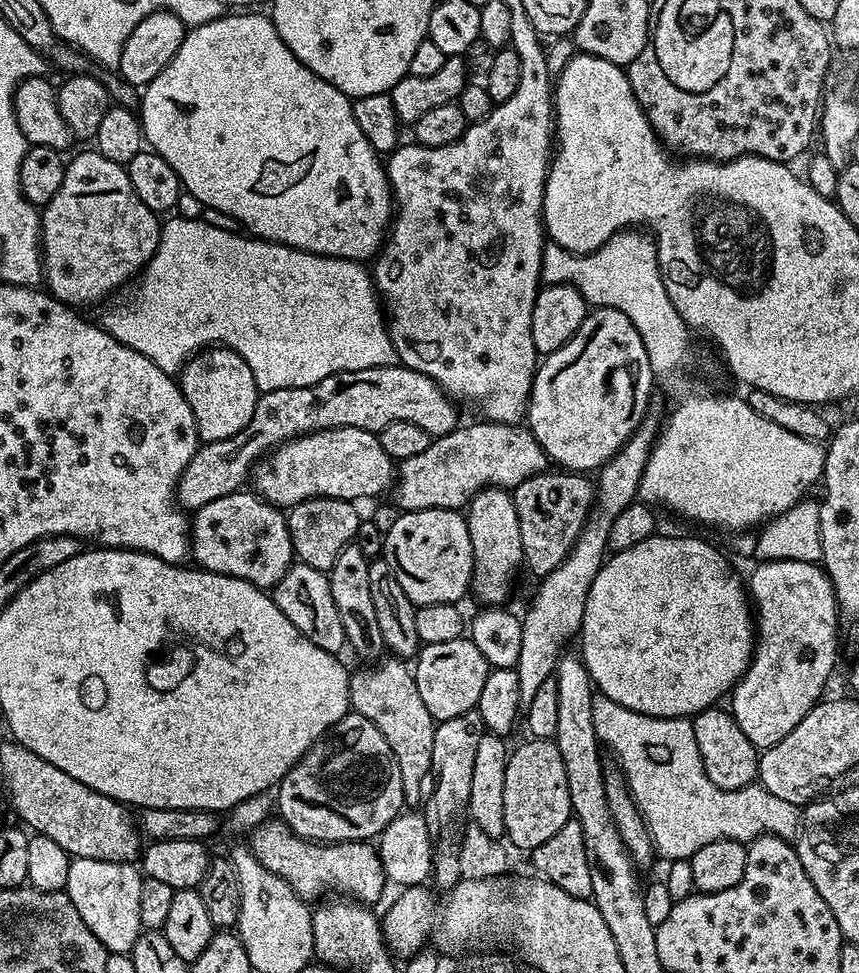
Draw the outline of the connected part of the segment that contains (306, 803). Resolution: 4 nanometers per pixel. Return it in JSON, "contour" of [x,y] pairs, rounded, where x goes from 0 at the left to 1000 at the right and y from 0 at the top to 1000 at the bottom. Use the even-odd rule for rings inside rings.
{"contour":[[[412,731],[363,764],[359,774],[327,800],[321,816],[325,842],[354,863],[375,867],[432,864],[473,830],[459,771],[431,738]]]}

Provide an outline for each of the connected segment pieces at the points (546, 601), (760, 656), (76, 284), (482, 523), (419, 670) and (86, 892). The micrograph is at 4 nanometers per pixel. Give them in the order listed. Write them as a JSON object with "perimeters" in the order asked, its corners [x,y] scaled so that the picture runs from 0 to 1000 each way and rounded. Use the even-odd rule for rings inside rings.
{"perimeters":[[[[759,430],[751,431],[745,441],[726,455],[724,462],[719,462],[719,467],[715,467],[715,471],[707,473],[702,481],[697,482],[698,497],[696,493],[693,498],[694,513],[689,519],[689,527],[686,528],[685,534],[678,541],[678,545],[673,549],[661,572],[639,592],[632,593],[627,597],[629,605],[625,606],[624,614],[620,615],[619,622],[615,625],[615,630],[609,630],[608,669],[603,672],[603,680],[600,684],[603,693],[607,729],[615,729],[626,705],[631,705],[631,701],[644,698],[647,681],[650,681],[653,674],[658,673],[660,666],[657,665],[665,658],[667,661],[668,655],[675,649],[678,635],[682,627],[682,615],[687,615],[687,602],[692,602],[692,594],[703,580],[705,568],[709,566],[708,550],[710,549],[710,541],[715,536],[715,532],[719,532],[719,528],[724,528],[724,524],[729,524],[729,520],[733,520],[742,513],[745,504],[745,492],[752,483],[752,475],[757,471],[765,447],[766,436],[763,436]]],[[[896,576],[879,582],[875,593],[870,593],[868,607],[878,622],[880,665],[875,667],[875,681],[850,712],[850,731],[859,746],[864,746],[864,754],[888,771],[910,763],[960,714],[959,706],[973,687],[976,622],[969,595],[953,579]]],[[[111,154],[91,157],[85,164],[78,165],[68,199],[63,199],[47,218],[49,288],[52,293],[56,291],[55,299],[80,314],[112,312],[125,300],[139,301],[172,272],[186,248],[187,233],[183,219],[175,217],[170,208],[156,199],[146,170],[128,166],[128,162],[119,162],[119,158]]],[[[562,502],[555,510],[551,510],[542,522],[542,533],[549,558],[549,603],[548,612],[555,613],[563,623],[582,623],[596,608],[596,595],[601,592],[601,580],[610,575],[608,565],[608,545],[603,545],[603,528],[598,524],[595,505],[590,502]]],[[[548,656],[529,660],[505,660],[490,665],[482,675],[482,694],[487,713],[503,739],[511,742],[553,729],[556,717],[561,717],[561,705],[566,701],[570,684],[561,676],[561,668],[552,664]]],[[[87,882],[81,890],[77,914],[86,935],[95,948],[105,952],[105,960],[119,968],[126,979],[153,979],[165,957],[161,943],[161,927],[165,916],[165,896],[157,887],[123,886],[114,882]]]]}

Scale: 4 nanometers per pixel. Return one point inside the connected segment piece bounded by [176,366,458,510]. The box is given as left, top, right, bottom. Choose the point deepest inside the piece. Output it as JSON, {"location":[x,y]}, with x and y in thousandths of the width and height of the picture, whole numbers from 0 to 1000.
{"location":[431,410]}

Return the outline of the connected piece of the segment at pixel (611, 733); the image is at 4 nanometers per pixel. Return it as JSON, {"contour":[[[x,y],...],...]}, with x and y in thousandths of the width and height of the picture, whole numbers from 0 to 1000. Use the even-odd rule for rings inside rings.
{"contour":[[[694,713],[692,721],[692,750],[700,766],[717,776],[719,792],[731,806],[731,815],[738,820],[743,832],[750,839],[754,856],[759,858],[759,869],[765,881],[774,880],[774,885],[800,884],[817,869],[837,863],[858,863],[865,867],[880,863],[887,858],[905,859],[921,864],[930,856],[934,835],[927,826],[901,820],[896,812],[877,804],[859,812],[841,812],[822,800],[817,787],[817,775],[813,775],[813,763],[808,763],[808,746],[804,739],[766,738],[729,730],[710,717]]]}

